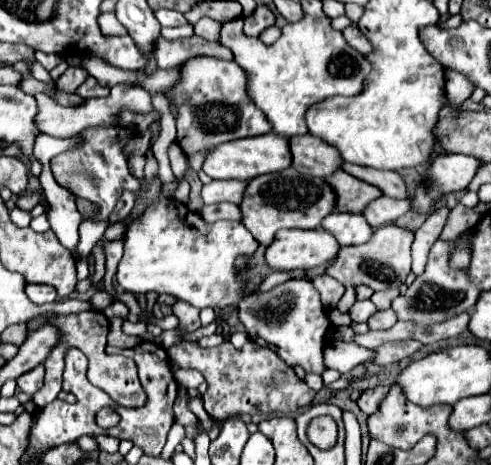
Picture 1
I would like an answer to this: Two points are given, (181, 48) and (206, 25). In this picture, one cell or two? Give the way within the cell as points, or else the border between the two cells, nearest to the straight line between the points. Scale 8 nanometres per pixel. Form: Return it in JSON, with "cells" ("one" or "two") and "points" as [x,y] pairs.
{"cells":"two","points":[[195,34],[197,36],[203,37],[204,39],[207,39],[208,41],[219,42]]}

